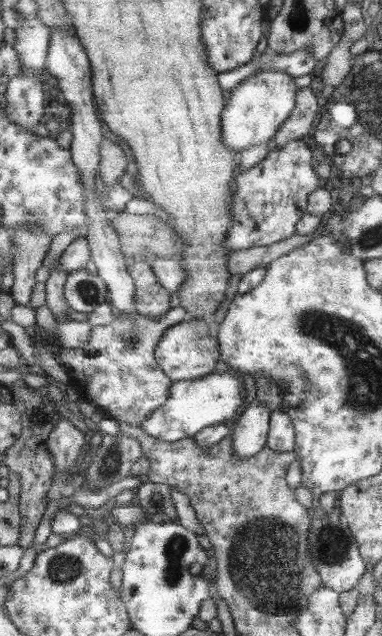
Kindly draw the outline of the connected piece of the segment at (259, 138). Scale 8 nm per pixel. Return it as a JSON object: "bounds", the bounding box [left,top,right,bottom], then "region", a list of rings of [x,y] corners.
{"bounds":[223,69,297,162],"region":[[[262,69],[252,75],[246,82],[238,85],[232,92],[225,113],[223,113],[223,140],[226,147],[238,154],[237,162],[241,162],[241,154],[248,148],[262,144],[274,144],[282,125],[290,119],[297,106],[297,92],[294,77],[276,71]]]}

